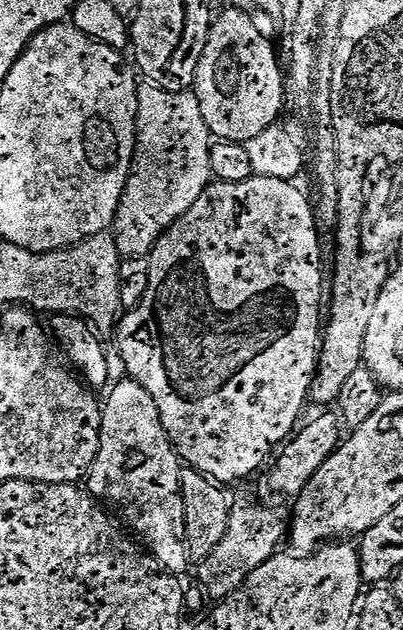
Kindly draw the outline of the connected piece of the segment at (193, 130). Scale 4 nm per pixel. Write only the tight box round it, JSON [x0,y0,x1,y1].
[112,111,212,258]

